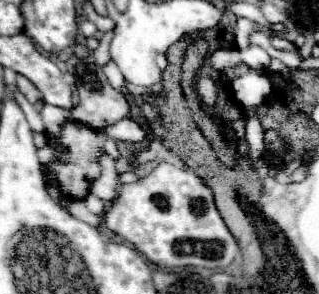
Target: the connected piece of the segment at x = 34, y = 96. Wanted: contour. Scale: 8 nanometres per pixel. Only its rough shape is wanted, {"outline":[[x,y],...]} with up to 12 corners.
{"outline":[[17,76],[19,92],[29,102],[41,100],[39,90],[25,76]]}

